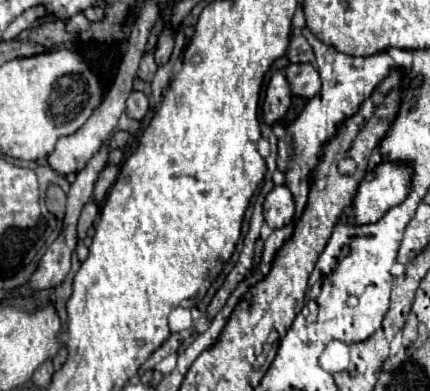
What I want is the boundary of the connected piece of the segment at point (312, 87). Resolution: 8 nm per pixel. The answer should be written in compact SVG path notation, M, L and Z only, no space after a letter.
M290 64L286 68L286 78L296 96L312 98L320 90L320 76L312 64Z

